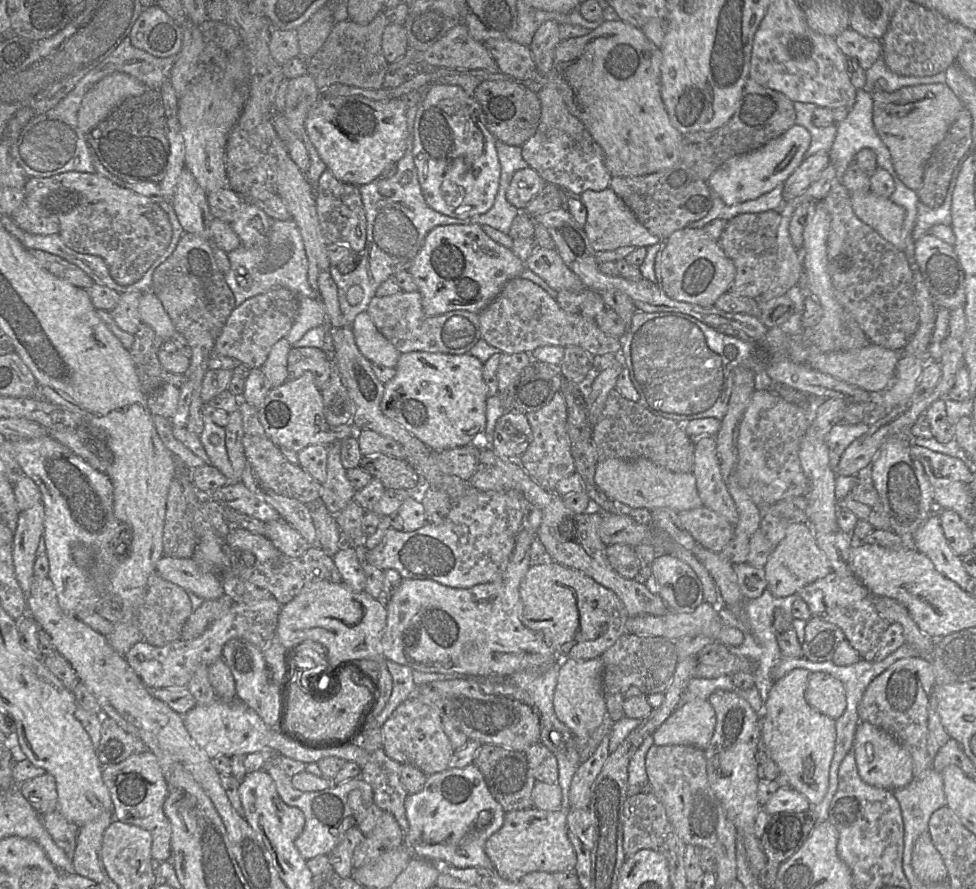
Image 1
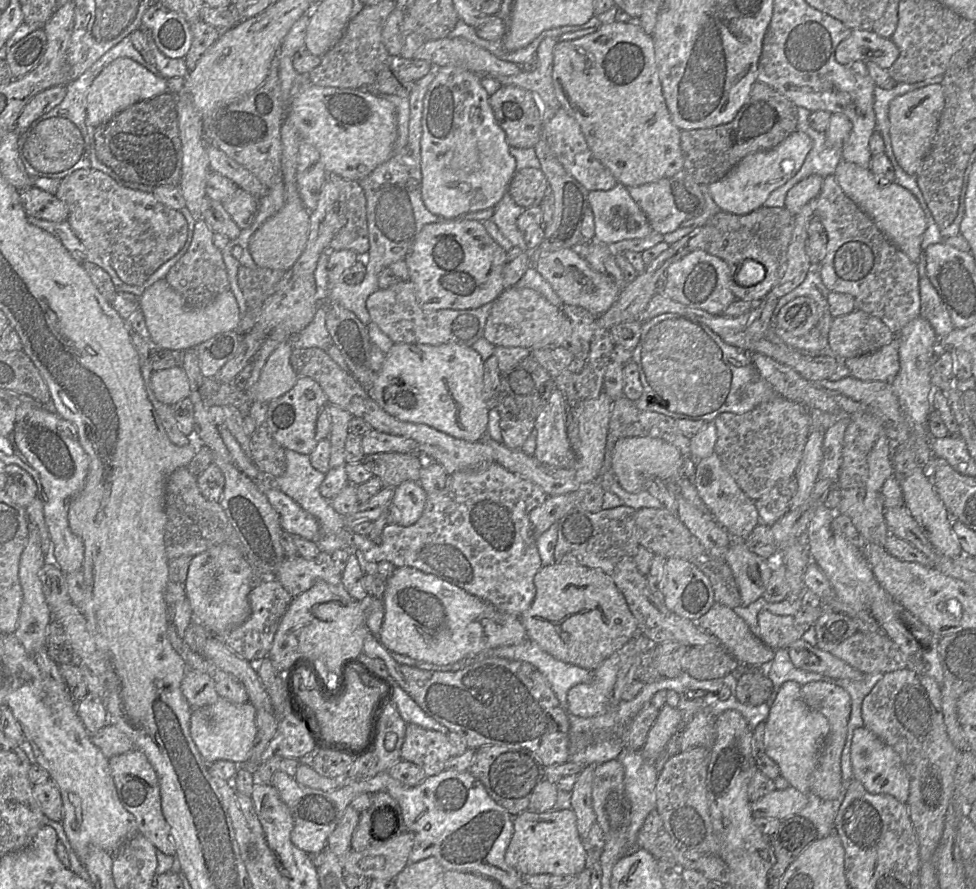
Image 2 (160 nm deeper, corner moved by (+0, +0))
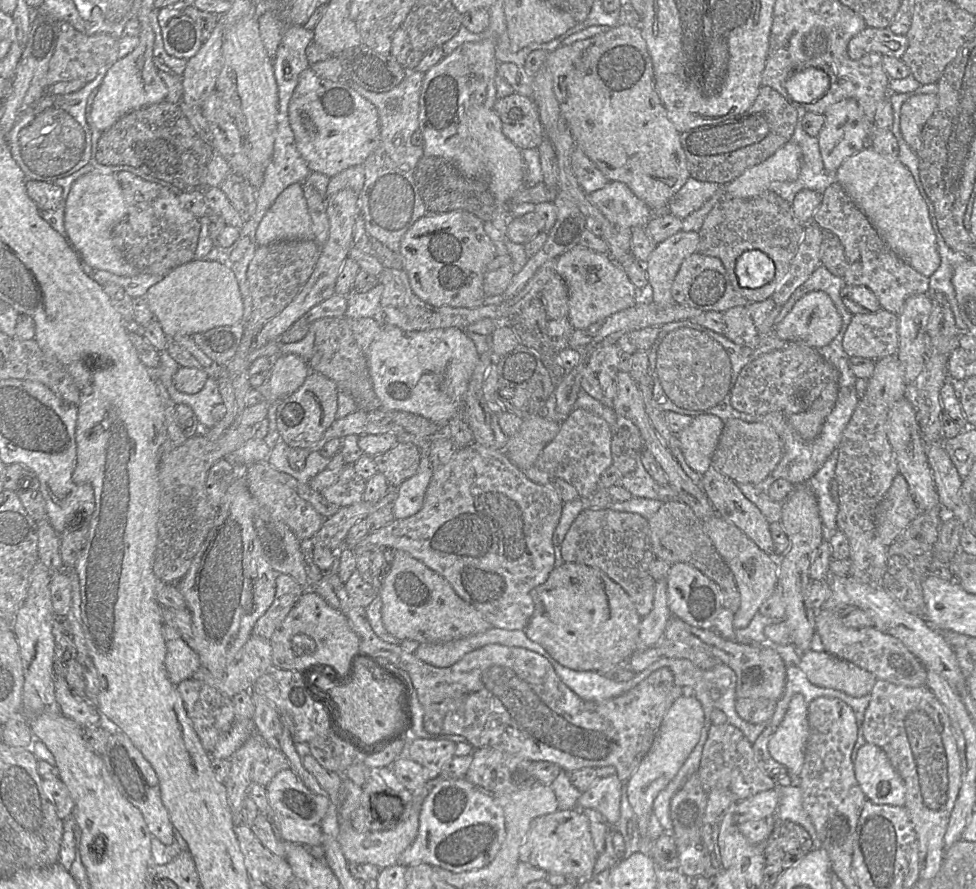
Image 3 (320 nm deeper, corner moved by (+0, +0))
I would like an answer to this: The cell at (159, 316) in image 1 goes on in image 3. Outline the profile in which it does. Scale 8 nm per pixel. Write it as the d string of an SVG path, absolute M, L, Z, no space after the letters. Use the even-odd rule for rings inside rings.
M192 260L179 265L151 286L145 298L166 337L192 336L219 326L232 326L243 320L243 298L231 269L212 260Z

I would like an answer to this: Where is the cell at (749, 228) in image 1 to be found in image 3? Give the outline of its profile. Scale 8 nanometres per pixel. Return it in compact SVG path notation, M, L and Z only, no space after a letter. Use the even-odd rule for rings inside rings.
M770 189L761 193L760 195L750 198L750 199L741 199L732 197L726 193L723 194L715 205L711 208L709 213L706 215L703 224L698 231L699 234L699 243L697 252L706 255L718 258L723 264L726 273L731 281L731 284L734 290L748 302L754 302L751 299L759 300L766 297L771 293L774 294L776 289L781 285L785 276L788 273L791 261L797 251L799 243L802 240L804 234L805 225L800 224L793 216L791 203L787 202L781 198L778 194L771 191ZM757 249L764 252L774 263L775 266L775 275L771 282L751 293L749 288L744 288L745 294L740 291L738 288L738 280L735 277L734 269L736 260L738 257L745 251Z

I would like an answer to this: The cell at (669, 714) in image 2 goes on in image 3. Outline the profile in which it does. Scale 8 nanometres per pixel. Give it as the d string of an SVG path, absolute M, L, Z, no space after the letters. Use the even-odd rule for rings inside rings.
M680 696L665 714L653 744L627 783L627 797L637 816L641 838L648 837L648 823L658 794L677 775L695 746L705 724L704 711L695 696Z

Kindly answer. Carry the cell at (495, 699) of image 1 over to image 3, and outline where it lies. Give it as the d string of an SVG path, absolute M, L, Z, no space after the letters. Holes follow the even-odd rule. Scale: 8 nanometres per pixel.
M325 572L310 589L346 617L351 630L358 637L359 651L385 658L408 673L423 709L424 729L428 733L462 736L474 749L490 747L531 762L551 762L566 773L582 768L613 766L619 780L628 783L650 750L665 714L676 700L671 696L671 689L675 685L674 676L667 667L656 670L620 696L599 703L587 702L561 681L545 657L528 649L498 644L486 645L469 652L452 666L433 667L418 659L414 653L403 650L400 644L381 640L372 630L365 608L352 601L336 572Z

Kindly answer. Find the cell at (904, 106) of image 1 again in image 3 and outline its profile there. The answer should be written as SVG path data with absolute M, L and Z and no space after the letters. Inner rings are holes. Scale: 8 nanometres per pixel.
M936 94L913 95L905 101L900 111L902 137L918 153L922 148L922 130L933 115L938 103Z

